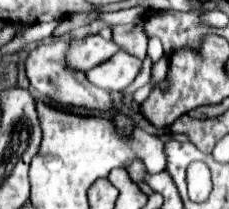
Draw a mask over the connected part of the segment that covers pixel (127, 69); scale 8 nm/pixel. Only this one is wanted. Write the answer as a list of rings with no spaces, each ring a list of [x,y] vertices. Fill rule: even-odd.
[[[119,52],[111,60],[91,68],[87,72],[87,78],[99,88],[107,88],[111,92],[123,92],[139,76],[141,66],[143,62],[137,56]]]

